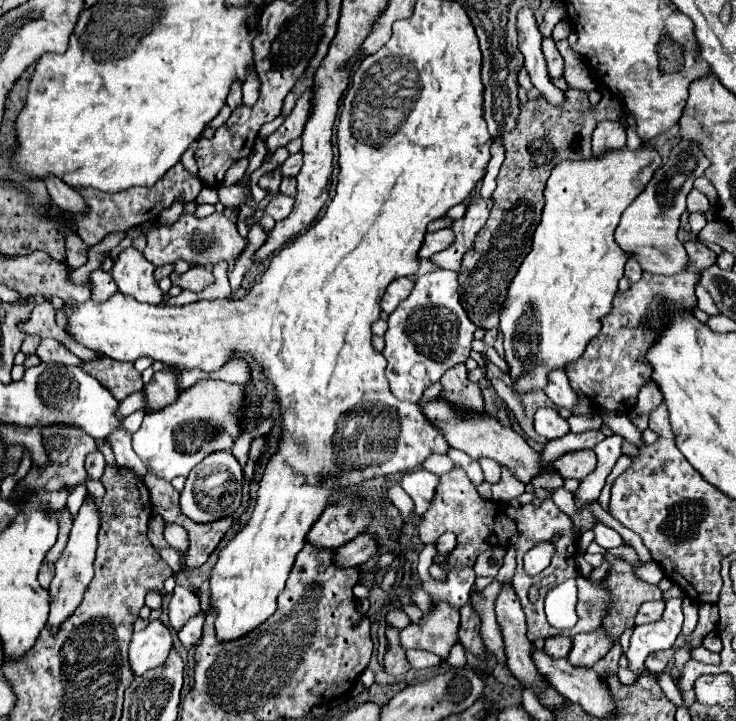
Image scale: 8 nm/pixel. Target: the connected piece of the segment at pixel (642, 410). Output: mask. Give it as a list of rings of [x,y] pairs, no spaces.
[[[650,380],[650,382],[640,390],[638,404],[636,404],[634,412],[636,412],[636,414],[650,414],[660,402],[662,402],[662,392],[660,392],[660,388]]]

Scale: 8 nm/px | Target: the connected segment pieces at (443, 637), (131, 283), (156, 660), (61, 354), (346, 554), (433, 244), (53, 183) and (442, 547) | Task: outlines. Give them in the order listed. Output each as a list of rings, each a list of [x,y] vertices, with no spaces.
[[[432,599],[432,602],[433,609],[426,612],[426,620],[418,624],[412,622],[400,630],[400,640],[406,650],[420,648],[446,660],[452,646],[458,642],[460,612],[442,600]]]
[[[126,248],[118,256],[112,266],[112,278],[120,292],[134,296],[138,302],[162,302],[162,290],[154,280],[154,266],[134,248]]]
[[[150,622],[144,630],[134,632],[130,650],[128,650],[128,662],[130,670],[136,676],[142,676],[142,672],[162,666],[168,658],[168,652],[172,648],[172,634],[170,630],[160,622]]]
[[[40,340],[36,348],[36,356],[42,362],[60,362],[60,364],[74,364],[74,366],[82,362],[80,358],[70,354],[64,346],[60,346],[56,340]]]
[[[360,534],[354,540],[350,540],[348,544],[334,550],[334,564],[338,564],[340,568],[360,566],[376,554],[376,548],[378,546],[370,534]]]
[[[450,228],[438,230],[438,232],[428,232],[426,240],[418,252],[418,258],[430,258],[432,254],[448,248],[454,242],[454,232]]]
[[[54,176],[46,178],[44,182],[46,182],[48,192],[50,192],[50,196],[52,196],[52,200],[58,208],[62,208],[66,212],[72,212],[76,216],[84,216],[88,212],[88,206],[84,202],[84,198],[74,188],[62,184],[62,180],[56,180]]]
[[[444,532],[438,542],[436,542],[436,550],[438,554],[447,555],[449,554],[457,545],[456,536],[454,532]]]

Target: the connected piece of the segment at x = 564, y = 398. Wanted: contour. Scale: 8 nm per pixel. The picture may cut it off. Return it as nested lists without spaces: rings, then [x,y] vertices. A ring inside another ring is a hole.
[[[556,368],[554,372],[550,372],[550,380],[544,388],[546,396],[556,404],[556,406],[566,406],[566,408],[574,408],[578,396],[572,392],[570,384],[568,384],[568,376],[562,368]]]

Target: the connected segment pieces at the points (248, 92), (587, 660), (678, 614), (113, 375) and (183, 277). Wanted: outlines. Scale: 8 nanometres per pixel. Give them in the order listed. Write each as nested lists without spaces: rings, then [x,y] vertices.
[[[250,68],[250,76],[246,76],[244,86],[242,86],[242,90],[244,90],[244,104],[250,104],[250,106],[252,106],[252,104],[258,100],[258,86],[260,86],[258,76],[256,76],[256,72]]]
[[[598,628],[598,632],[580,632],[574,636],[572,654],[568,656],[568,660],[574,666],[592,666],[600,658],[604,658],[604,654],[612,646],[614,646],[614,640],[606,636],[604,628]]]
[[[670,598],[670,600],[666,600],[666,610],[658,622],[636,626],[636,630],[630,638],[630,646],[624,654],[628,658],[628,670],[634,672],[636,676],[642,676],[646,670],[644,668],[646,656],[656,650],[672,648],[676,636],[680,634],[682,620],[684,620],[682,600]]]
[[[100,356],[92,362],[82,362],[80,368],[94,376],[110,394],[114,394],[118,402],[144,388],[142,376],[132,362],[114,362],[106,356]]]
[[[190,268],[188,272],[184,274],[176,274],[172,272],[170,274],[170,280],[172,284],[184,288],[184,290],[192,290],[192,292],[202,292],[206,286],[210,286],[214,282],[214,276],[212,276],[212,270],[210,268]]]

